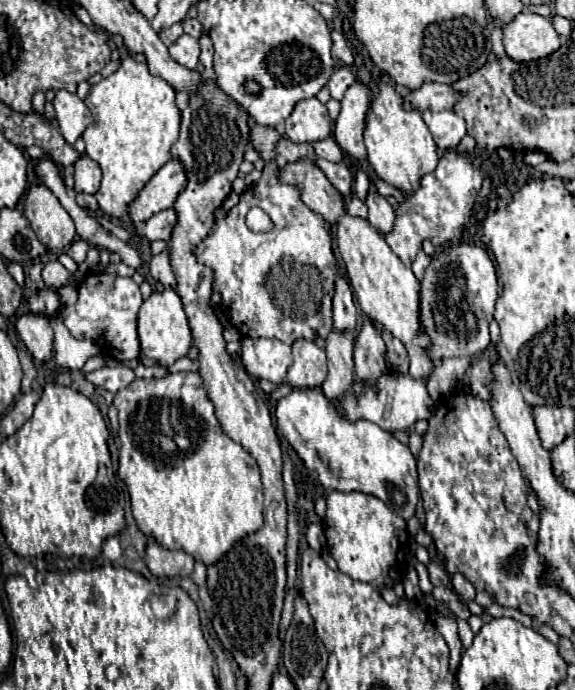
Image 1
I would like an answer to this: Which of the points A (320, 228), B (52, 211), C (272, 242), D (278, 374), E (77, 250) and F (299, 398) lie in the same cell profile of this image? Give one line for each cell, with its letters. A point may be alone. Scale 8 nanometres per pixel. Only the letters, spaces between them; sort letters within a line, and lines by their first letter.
A C
B
D
E
F

